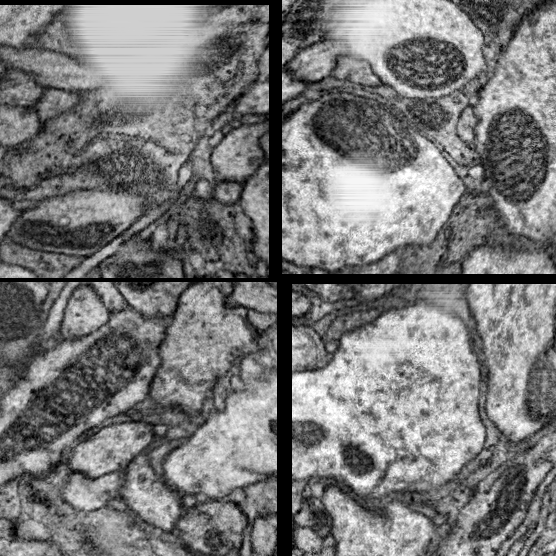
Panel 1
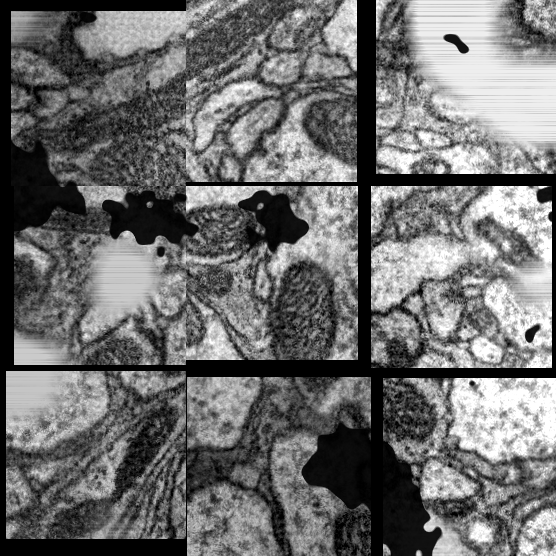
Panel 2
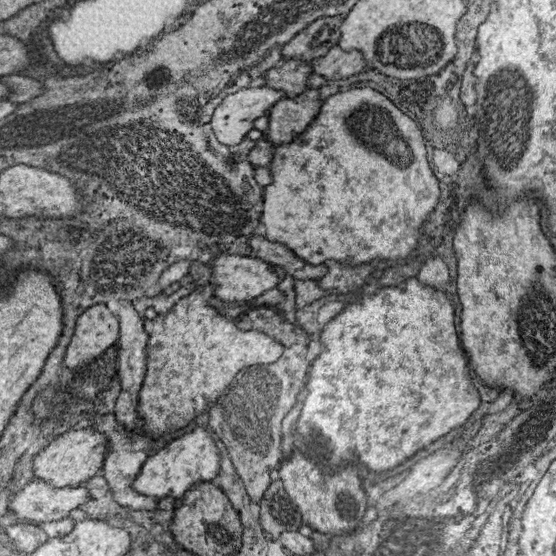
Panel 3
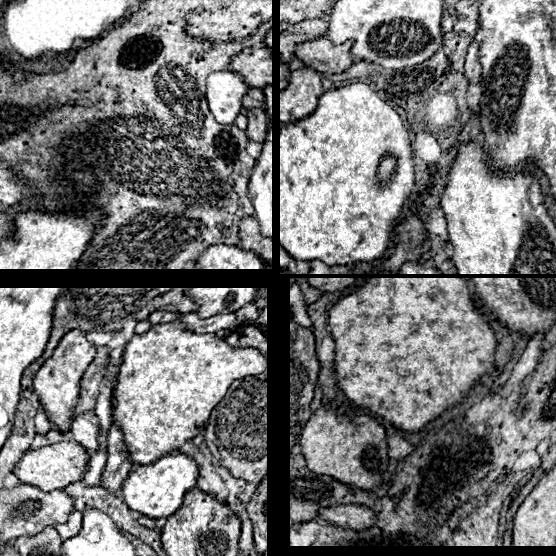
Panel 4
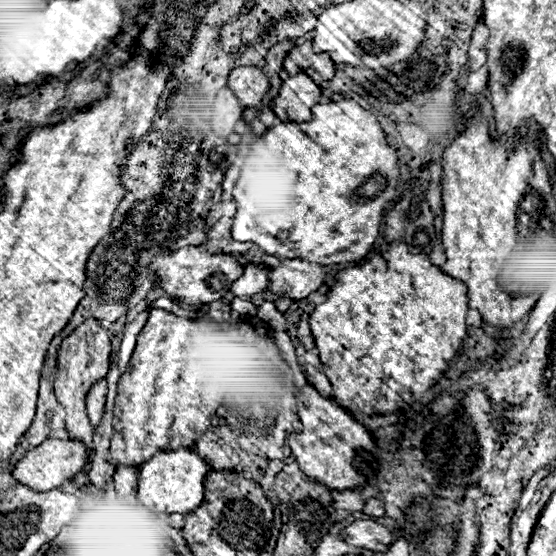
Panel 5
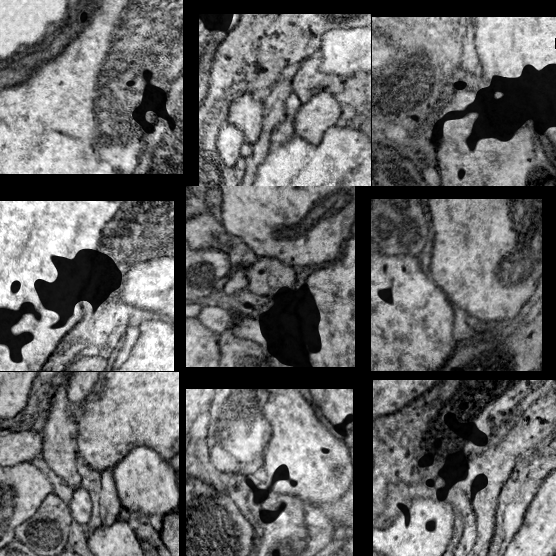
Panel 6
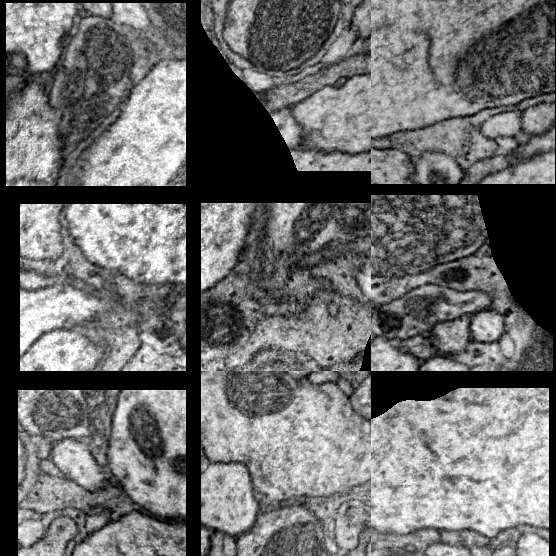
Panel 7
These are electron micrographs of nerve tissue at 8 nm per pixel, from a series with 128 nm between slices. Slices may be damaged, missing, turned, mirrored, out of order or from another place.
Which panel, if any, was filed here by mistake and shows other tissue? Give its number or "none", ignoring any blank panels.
none

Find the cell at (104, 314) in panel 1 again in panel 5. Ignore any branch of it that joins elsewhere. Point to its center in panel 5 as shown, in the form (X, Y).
(85, 357)

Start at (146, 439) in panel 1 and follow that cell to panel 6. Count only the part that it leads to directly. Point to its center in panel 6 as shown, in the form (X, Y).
(3, 448)

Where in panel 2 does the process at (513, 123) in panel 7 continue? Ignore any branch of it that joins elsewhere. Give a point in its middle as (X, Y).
(220, 107)

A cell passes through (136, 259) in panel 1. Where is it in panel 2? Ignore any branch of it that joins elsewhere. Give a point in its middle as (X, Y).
(173, 290)

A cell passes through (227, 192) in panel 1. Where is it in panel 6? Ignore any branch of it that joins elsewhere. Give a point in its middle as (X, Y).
(285, 132)

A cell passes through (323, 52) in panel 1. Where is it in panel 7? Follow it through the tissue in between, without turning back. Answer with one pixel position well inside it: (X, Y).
(540, 119)

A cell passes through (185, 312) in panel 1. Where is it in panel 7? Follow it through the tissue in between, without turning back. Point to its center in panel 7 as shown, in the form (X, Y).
(297, 440)

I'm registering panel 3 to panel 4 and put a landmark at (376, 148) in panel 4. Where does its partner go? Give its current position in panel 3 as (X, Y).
(387, 148)

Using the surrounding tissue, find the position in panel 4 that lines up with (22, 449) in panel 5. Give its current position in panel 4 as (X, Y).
(2, 452)

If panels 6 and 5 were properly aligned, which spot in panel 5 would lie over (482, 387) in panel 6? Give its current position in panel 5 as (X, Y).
(486, 374)

